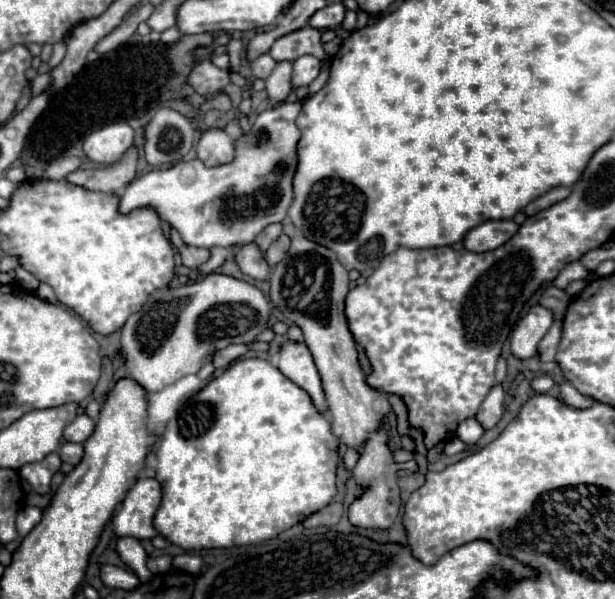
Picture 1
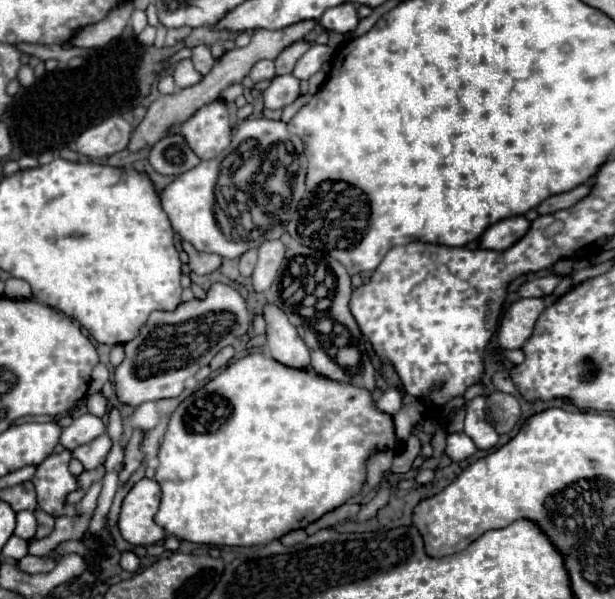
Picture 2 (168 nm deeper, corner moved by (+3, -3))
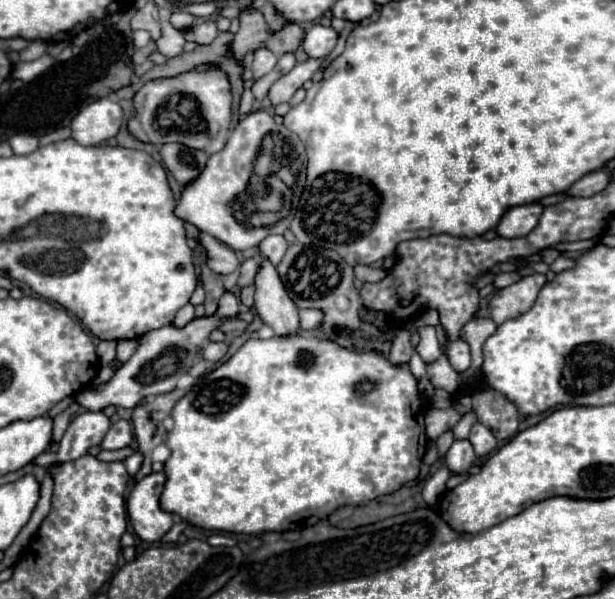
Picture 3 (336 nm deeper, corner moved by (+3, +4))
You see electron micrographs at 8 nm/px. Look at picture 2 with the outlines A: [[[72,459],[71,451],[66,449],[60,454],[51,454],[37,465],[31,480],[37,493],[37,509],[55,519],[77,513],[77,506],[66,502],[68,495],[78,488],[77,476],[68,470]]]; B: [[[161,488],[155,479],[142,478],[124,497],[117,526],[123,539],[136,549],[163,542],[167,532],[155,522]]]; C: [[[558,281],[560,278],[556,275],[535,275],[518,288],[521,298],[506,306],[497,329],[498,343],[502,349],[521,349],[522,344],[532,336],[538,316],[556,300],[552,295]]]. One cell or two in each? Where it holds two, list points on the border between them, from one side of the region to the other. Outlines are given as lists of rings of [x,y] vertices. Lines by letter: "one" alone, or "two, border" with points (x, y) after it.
A: one
B: one
C: two, border (551, 296), (549, 294), (541, 297), (530, 296), (521, 298)

